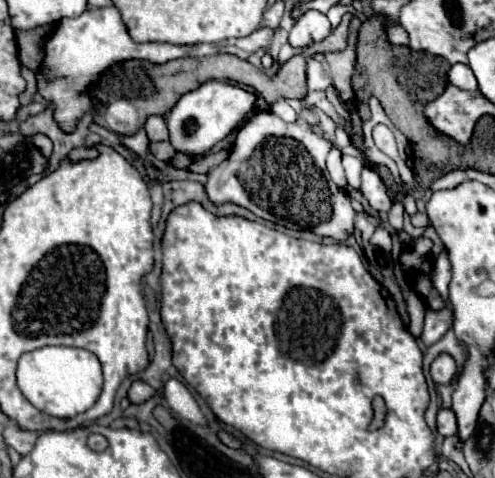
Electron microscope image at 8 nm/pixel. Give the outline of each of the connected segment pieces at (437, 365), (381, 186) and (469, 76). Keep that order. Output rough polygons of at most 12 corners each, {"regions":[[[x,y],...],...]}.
{"regions":[[[441,353],[431,363],[431,377],[439,385],[449,385],[457,373],[451,355]],[[367,165],[359,191],[369,205],[385,215],[391,197],[379,173]],[[455,63],[449,81],[465,91],[477,91],[469,65]]]}

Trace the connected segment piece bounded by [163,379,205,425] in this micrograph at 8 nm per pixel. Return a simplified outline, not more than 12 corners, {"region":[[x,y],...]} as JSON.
{"region":[[177,379],[163,393],[177,417],[205,425],[197,401]]}

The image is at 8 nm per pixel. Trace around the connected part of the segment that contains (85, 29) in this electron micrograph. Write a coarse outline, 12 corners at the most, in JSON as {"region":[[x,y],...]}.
{"region":[[117,7],[61,19],[39,95],[71,131],[85,91],[125,59],[161,65],[197,45],[135,43]]}

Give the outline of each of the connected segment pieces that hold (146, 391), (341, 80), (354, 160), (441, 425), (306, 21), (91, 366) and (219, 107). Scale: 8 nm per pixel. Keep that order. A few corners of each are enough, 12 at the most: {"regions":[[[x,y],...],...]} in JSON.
{"regions":[[[135,381],[129,389],[129,401],[141,405],[153,397],[153,387]],[[351,21],[349,43],[325,53],[333,85],[343,101],[353,99],[351,75],[361,21]],[[343,155],[347,181],[359,181],[363,159]],[[451,409],[437,413],[437,431],[443,437],[457,435],[457,419]],[[309,9],[293,25],[289,43],[311,45],[331,33],[325,13]],[[41,347],[17,365],[21,393],[43,413],[91,401],[101,389],[97,357]],[[229,81],[167,115],[175,151],[199,155],[241,127],[257,95]]]}

